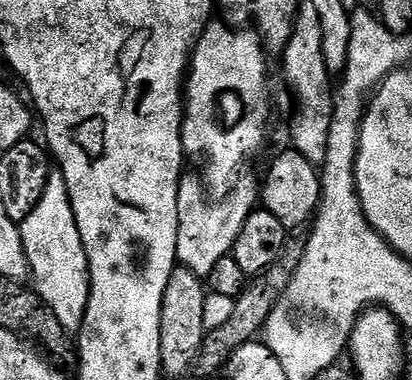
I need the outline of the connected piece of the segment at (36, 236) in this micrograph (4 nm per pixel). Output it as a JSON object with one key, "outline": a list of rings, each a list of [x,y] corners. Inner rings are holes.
{"outline":[[[52,173],[47,182],[41,200],[33,208],[33,212],[19,226],[25,244],[27,264],[30,273],[35,274],[37,293],[54,312],[57,320],[61,320],[61,328],[69,332],[78,331],[83,324],[85,308],[91,291],[91,277],[87,271],[87,253],[81,240],[81,232],[77,232],[77,220],[73,216],[73,208],[69,200],[69,192],[62,174]]]}

